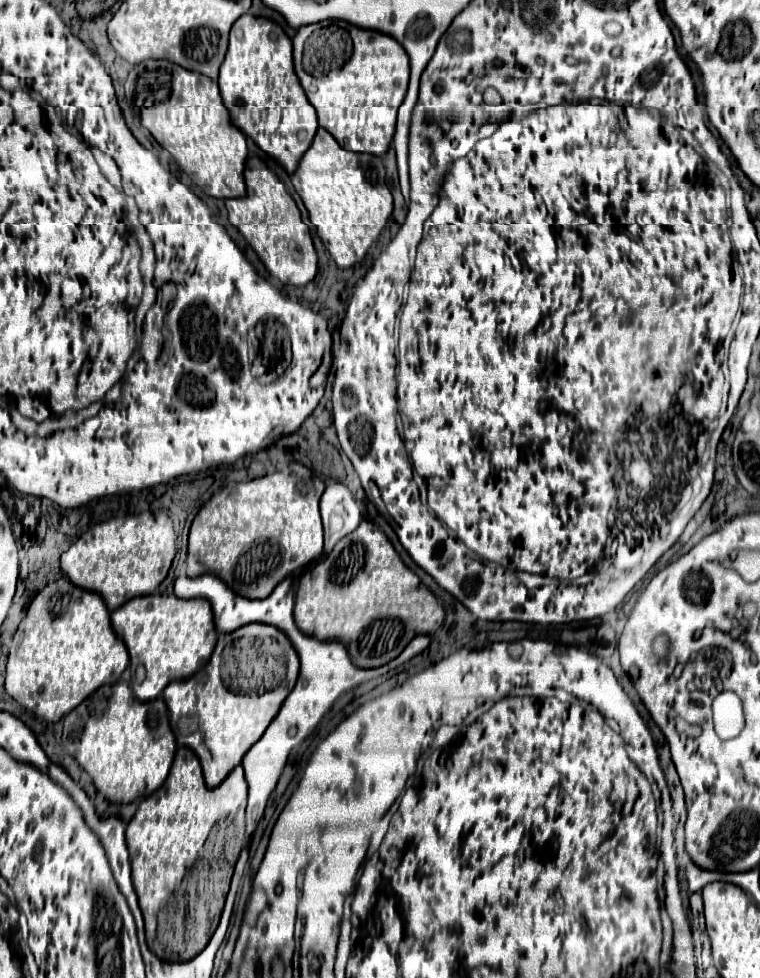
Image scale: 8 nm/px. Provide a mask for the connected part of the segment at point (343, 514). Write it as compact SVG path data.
M334 480L326 484L320 512L324 522L324 554L328 554L340 538L356 530L362 516L352 492L342 482Z

